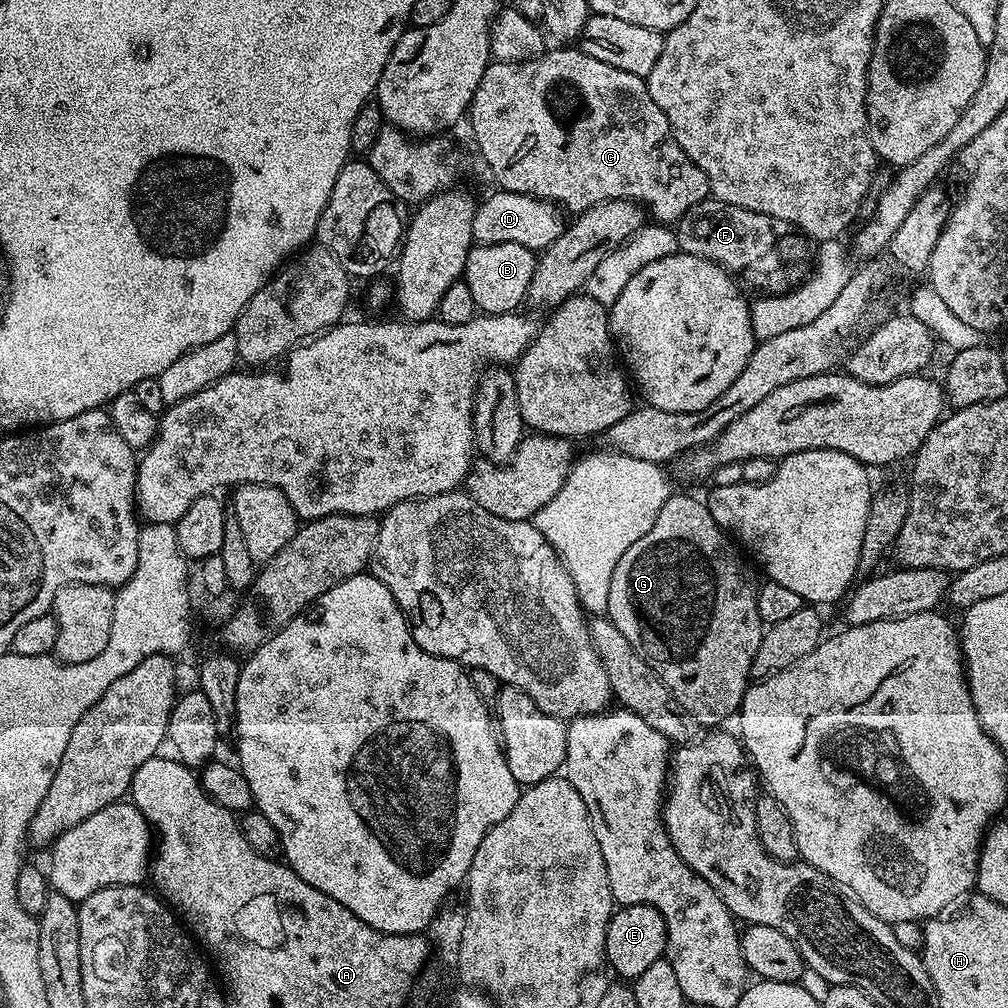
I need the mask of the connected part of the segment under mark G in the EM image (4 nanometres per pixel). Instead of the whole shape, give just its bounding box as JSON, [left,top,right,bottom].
[606,494,765,726]

